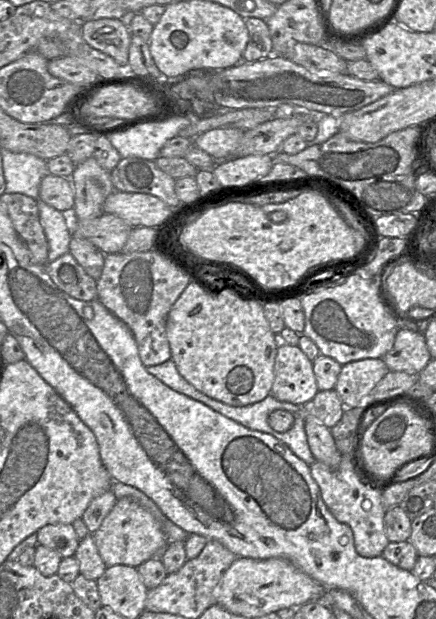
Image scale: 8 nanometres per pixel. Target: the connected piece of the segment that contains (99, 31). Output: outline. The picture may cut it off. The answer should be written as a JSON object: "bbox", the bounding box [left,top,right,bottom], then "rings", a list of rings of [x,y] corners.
{"bbox":[81,19,131,68],"rings":[[[98,19],[81,22],[82,37],[92,48],[112,57],[128,68],[131,32],[119,19]]]}

